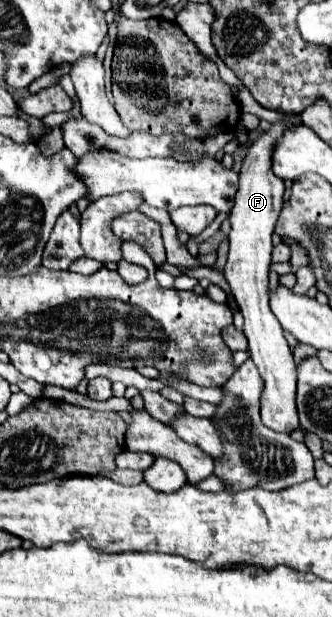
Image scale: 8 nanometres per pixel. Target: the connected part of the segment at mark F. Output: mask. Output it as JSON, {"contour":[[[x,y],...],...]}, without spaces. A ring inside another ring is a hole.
{"contour":[[[275,123],[269,131],[265,131],[259,141],[255,141],[247,157],[243,161],[239,173],[239,189],[235,195],[235,205],[231,209],[231,233],[229,233],[229,255],[225,263],[225,279],[231,285],[235,301],[245,317],[243,333],[249,341],[249,355],[255,361],[261,377],[263,377],[263,393],[261,393],[261,421],[273,429],[283,433],[293,433],[299,429],[299,417],[295,407],[295,361],[293,353],[283,337],[283,329],[273,317],[269,309],[269,291],[267,291],[267,275],[271,263],[271,235],[277,223],[277,217],[283,207],[283,179],[279,179],[271,169],[271,155],[275,141],[289,127],[283,123]]]}

